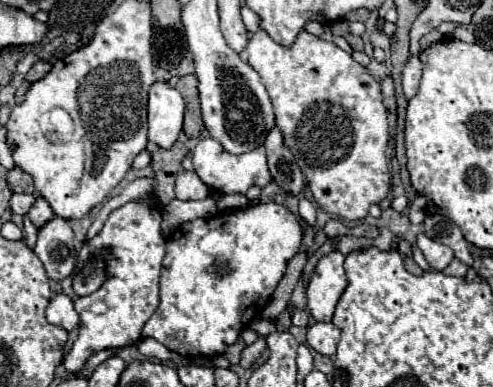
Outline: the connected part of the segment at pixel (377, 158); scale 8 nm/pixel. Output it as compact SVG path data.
M256 31L248 41L248 65L260 75L276 115L276 127L284 135L284 143L296 157L296 163L322 211L338 215L340 219L354 221L368 215L370 205L378 205L390 191L390 173L386 163L386 145L390 127L386 107L382 103L380 81L368 69L354 61L338 45L324 41L308 31L300 31L290 47L274 43L266 31Z

